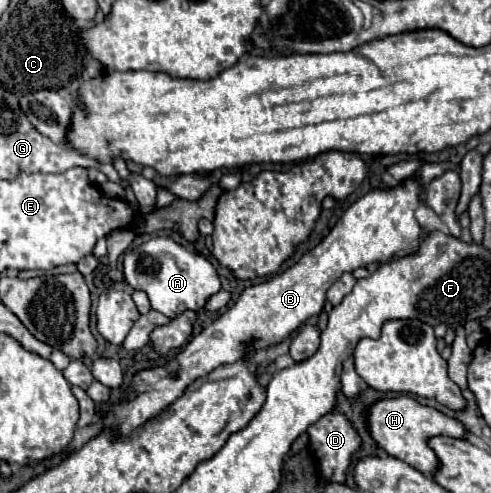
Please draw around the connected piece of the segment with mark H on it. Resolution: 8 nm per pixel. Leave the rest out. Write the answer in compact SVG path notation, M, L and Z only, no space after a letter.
M396 396L386 398L370 408L370 432L372 438L378 442L382 450L386 450L390 456L404 460L412 468L420 470L422 474L436 474L440 470L440 460L434 454L434 450L428 446L428 440L432 436L450 436L450 438L466 438L466 428L456 418L450 418L436 408L428 408L418 404L410 396Z

